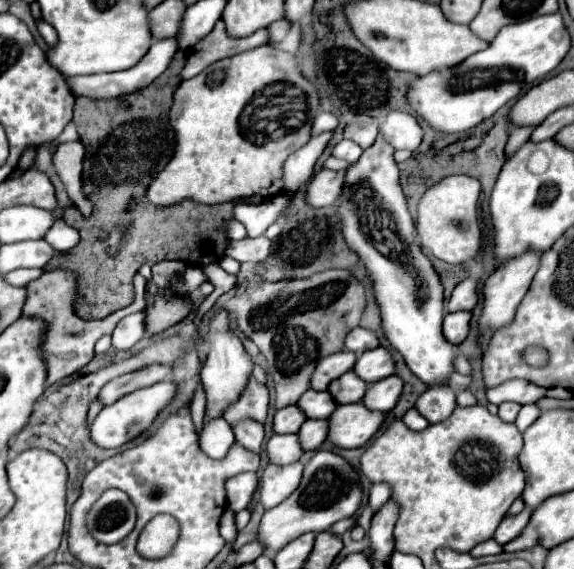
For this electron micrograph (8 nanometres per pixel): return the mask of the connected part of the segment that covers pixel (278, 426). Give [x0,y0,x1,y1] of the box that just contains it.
[273,405,305,435]

